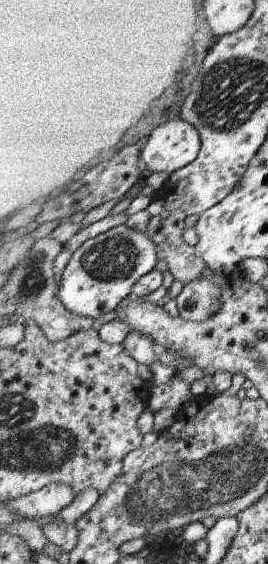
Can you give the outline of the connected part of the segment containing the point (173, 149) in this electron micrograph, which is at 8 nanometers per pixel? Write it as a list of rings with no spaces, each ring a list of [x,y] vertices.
[[[180,116],[154,129],[147,144],[139,149],[148,170],[172,175],[199,158],[202,133],[191,121]]]

